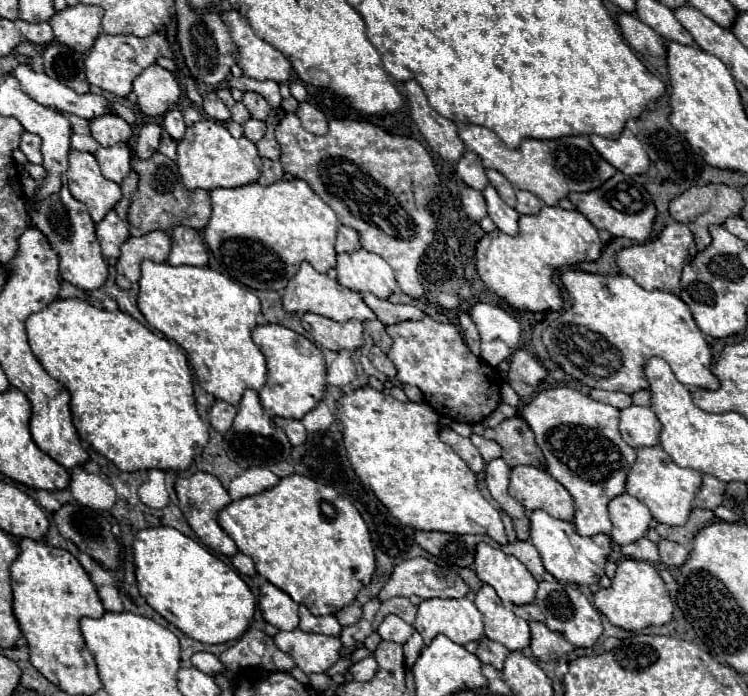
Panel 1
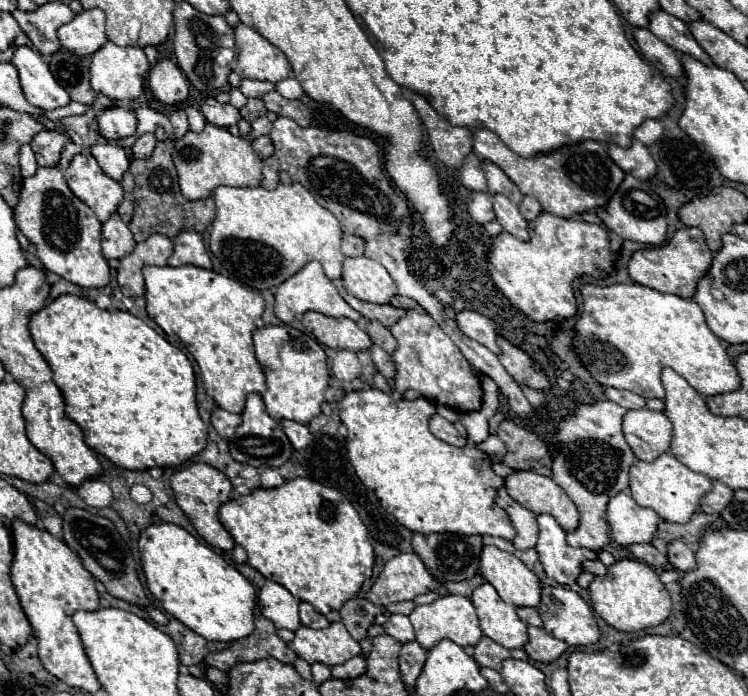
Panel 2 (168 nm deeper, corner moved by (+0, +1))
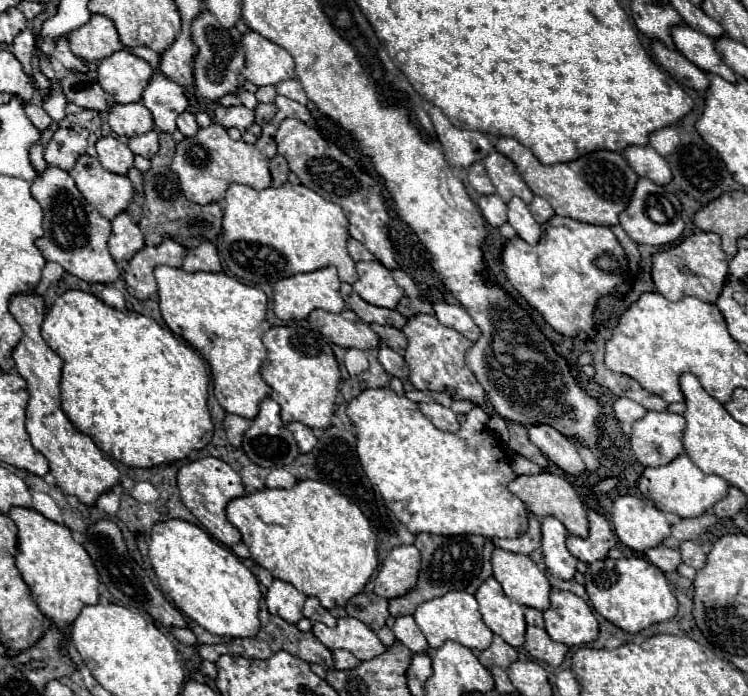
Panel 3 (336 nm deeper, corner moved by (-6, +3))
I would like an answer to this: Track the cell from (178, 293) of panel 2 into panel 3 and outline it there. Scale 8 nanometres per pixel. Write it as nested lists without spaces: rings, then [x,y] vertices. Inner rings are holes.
[[[158,266],[154,270],[154,276],[158,282],[158,302],[162,318],[176,336],[184,338],[190,346],[194,346],[210,364],[214,396],[218,404],[230,414],[252,420],[258,414],[258,402],[272,394],[270,386],[260,376],[260,366],[266,358],[266,348],[262,344],[268,308],[266,294],[260,288],[246,286],[238,278],[224,272],[184,272],[182,268]]]

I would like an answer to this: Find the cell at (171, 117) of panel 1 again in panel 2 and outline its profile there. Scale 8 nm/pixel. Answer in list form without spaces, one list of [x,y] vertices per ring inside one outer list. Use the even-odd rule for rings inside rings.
[[[174,110],[172,116],[170,116],[170,122],[172,122],[172,126],[174,126],[176,138],[180,138],[180,136],[184,136],[184,134],[188,132],[188,120],[186,120],[184,110]]]

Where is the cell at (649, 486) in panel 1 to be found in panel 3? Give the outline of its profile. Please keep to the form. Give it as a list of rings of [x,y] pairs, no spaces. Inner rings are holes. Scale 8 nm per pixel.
[[[686,454],[676,456],[670,464],[658,466],[658,468],[644,468],[640,480],[638,480],[638,490],[646,500],[650,500],[658,510],[664,512],[674,512],[680,518],[696,518],[704,512],[708,512],[714,502],[722,500],[728,490],[728,482],[720,476],[704,474],[700,468],[692,464],[692,460]]]

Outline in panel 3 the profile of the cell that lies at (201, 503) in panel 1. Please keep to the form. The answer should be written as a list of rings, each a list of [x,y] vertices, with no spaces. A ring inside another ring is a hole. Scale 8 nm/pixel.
[[[202,458],[196,462],[190,462],[178,470],[178,490],[180,498],[186,504],[186,508],[200,520],[200,524],[224,546],[234,546],[240,542],[240,532],[228,522],[226,518],[226,504],[238,496],[244,496],[244,486],[240,476],[222,460],[218,458]]]

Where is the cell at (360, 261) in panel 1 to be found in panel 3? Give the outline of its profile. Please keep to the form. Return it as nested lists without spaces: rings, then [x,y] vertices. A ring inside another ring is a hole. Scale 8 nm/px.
[[[378,260],[356,262],[358,280],[354,282],[354,292],[368,304],[382,308],[396,308],[404,290],[394,282],[390,270],[386,270]]]

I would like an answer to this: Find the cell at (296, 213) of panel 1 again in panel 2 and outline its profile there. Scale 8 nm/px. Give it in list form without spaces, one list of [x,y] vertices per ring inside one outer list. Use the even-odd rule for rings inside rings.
[[[278,184],[274,190],[218,186],[214,190],[216,218],[210,250],[230,276],[254,290],[276,290],[310,260],[318,260],[330,280],[342,276],[342,230],[336,216],[320,206],[302,184]]]

